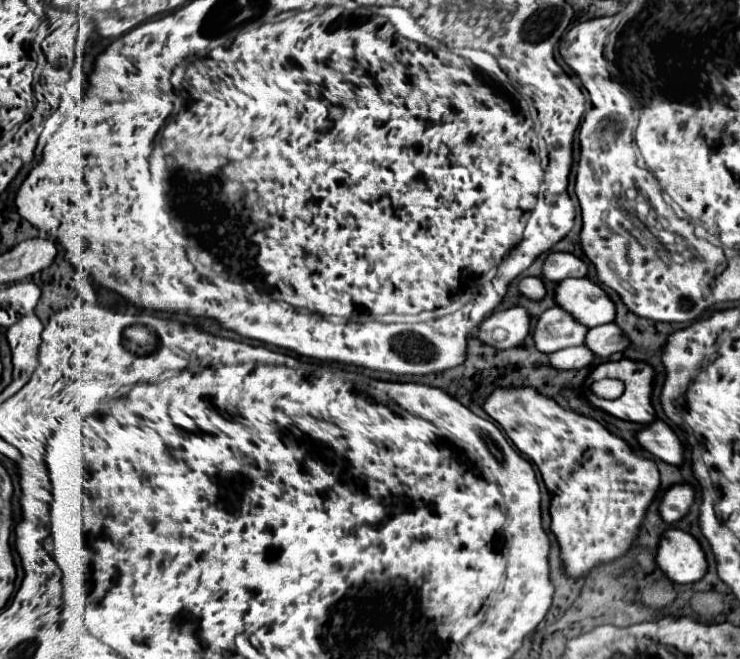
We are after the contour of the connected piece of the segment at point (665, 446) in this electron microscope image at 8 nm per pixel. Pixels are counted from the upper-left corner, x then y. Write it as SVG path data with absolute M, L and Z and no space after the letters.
M653 421L653 423L645 425L641 431L637 431L635 439L653 457L657 457L669 465L681 465L683 445L681 445L677 433L667 423Z

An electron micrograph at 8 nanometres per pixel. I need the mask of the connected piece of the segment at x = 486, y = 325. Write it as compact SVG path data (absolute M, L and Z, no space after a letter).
M511 307L487 317L475 337L493 349L511 349L519 347L529 333L529 313L523 307Z

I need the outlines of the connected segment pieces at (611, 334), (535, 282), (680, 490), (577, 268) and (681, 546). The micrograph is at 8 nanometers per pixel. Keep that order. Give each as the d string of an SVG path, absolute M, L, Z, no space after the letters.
M607 323L607 325L599 325L595 329L589 329L587 337L585 337L585 345L597 357L609 357L617 351L623 351L629 345L629 341L623 337L623 333L617 329L617 325Z
M525 277L525 279L521 279L517 283L517 289L519 289L519 293L523 297L527 297L531 301L541 301L545 297L545 293L547 293L545 285L543 285L543 281L539 277Z
M677 483L663 493L659 503L659 515L663 517L665 523L675 523L687 515L693 501L695 501L693 487L687 483Z
M549 253L543 263L543 281L559 283L567 277L585 277L587 265L571 253Z
M681 529L663 531L655 563L673 583L695 583L707 571L707 559L699 541Z

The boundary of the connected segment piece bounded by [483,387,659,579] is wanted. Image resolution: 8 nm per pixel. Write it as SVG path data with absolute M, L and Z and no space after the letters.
M531 387L495 389L483 409L505 429L515 447L539 467L543 483L551 493L551 531L559 541L567 575L573 579L583 577L595 565L627 553L637 537L645 509L659 489L659 471L655 461L637 457L623 439L609 433L597 421L555 405L553 399L539 395Z

